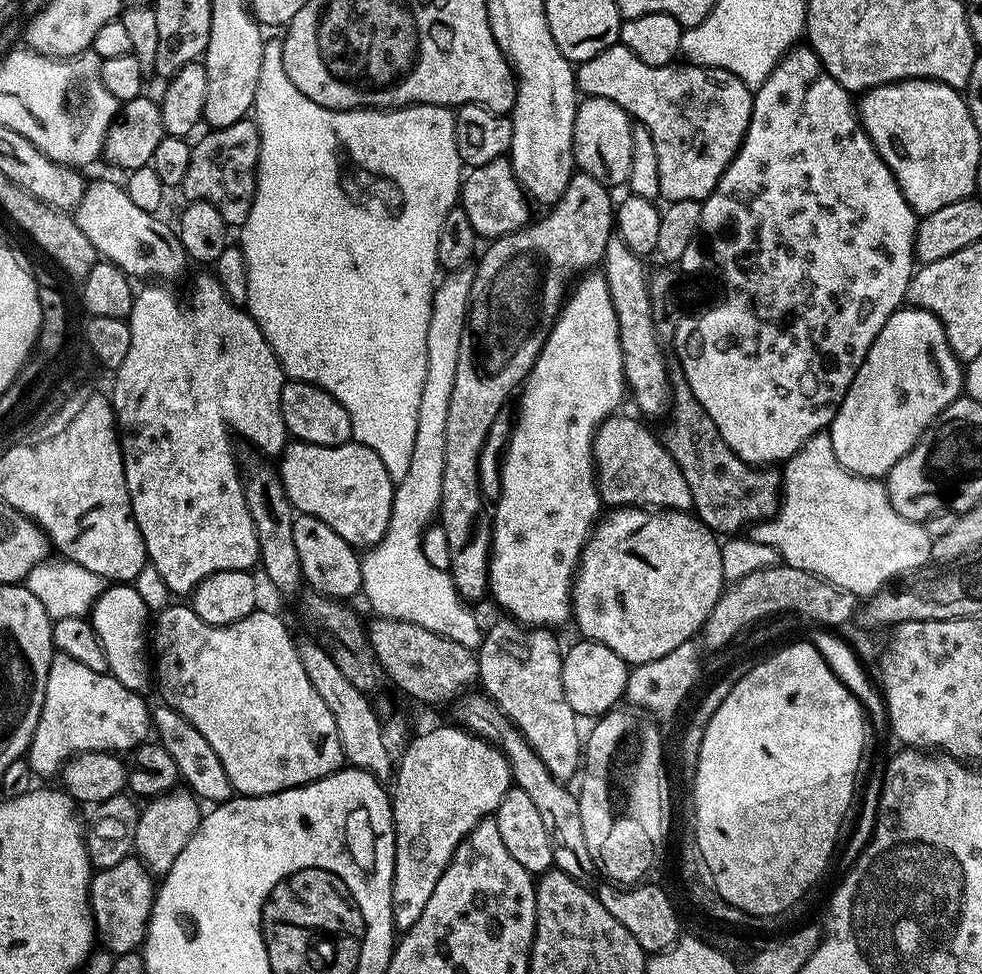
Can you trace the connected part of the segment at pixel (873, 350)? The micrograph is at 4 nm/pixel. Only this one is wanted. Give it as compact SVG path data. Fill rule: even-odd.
M901 306L888 319L886 326L874 338L854 382L846 390L840 409L830 425L834 454L838 462L855 476L887 477L898 461L911 452L912 447L939 421L955 400L964 392L965 369L952 353L944 324L935 312L915 306Z

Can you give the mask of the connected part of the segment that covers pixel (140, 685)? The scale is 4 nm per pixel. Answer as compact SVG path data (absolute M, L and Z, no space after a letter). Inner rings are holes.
M114 584L105 589L90 613L92 628L103 646L109 673L132 692L143 693L152 680L148 649L150 613L148 607L130 584Z

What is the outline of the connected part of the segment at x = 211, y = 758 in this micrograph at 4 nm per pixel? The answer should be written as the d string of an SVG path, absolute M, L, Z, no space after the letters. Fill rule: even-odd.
M167 706L153 707L150 712L150 724L154 729L155 739L174 758L176 768L180 771L180 779L190 789L191 795L201 801L209 800L209 805L226 804L233 799L234 789L218 754L214 754L214 746L194 730L194 726L182 714Z

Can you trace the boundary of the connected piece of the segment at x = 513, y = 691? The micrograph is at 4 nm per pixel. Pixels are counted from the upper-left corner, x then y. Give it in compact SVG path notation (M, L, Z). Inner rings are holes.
M511 618L500 619L504 620L482 636L478 649L479 683L484 683L483 691L512 719L512 725L542 758L553 778L568 782L582 768L582 732L580 736L581 721L570 702L566 702L562 686L562 647L547 628L521 626Z

